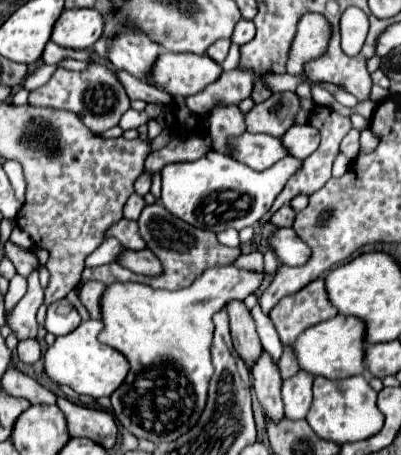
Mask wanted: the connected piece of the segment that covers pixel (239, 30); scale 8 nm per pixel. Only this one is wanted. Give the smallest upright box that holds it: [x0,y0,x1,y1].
[232,20,254,46]

